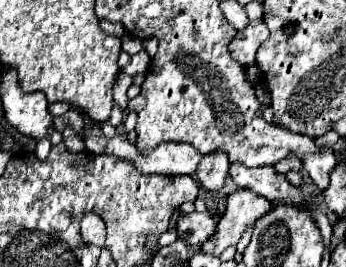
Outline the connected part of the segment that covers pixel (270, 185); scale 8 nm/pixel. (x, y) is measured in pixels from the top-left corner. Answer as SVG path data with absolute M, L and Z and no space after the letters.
M230 164L230 176L240 188L252 190L272 204L300 204L300 190L270 166L246 168Z

